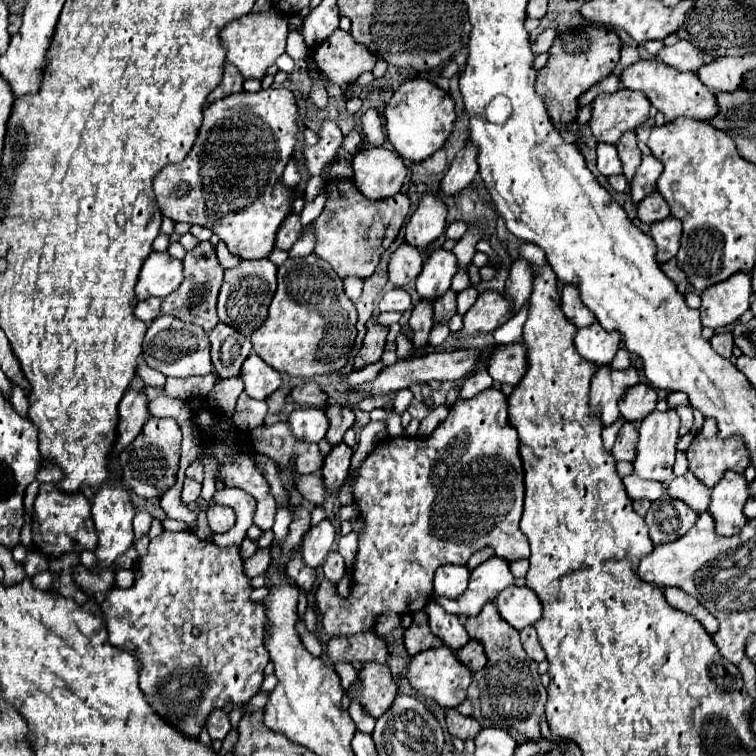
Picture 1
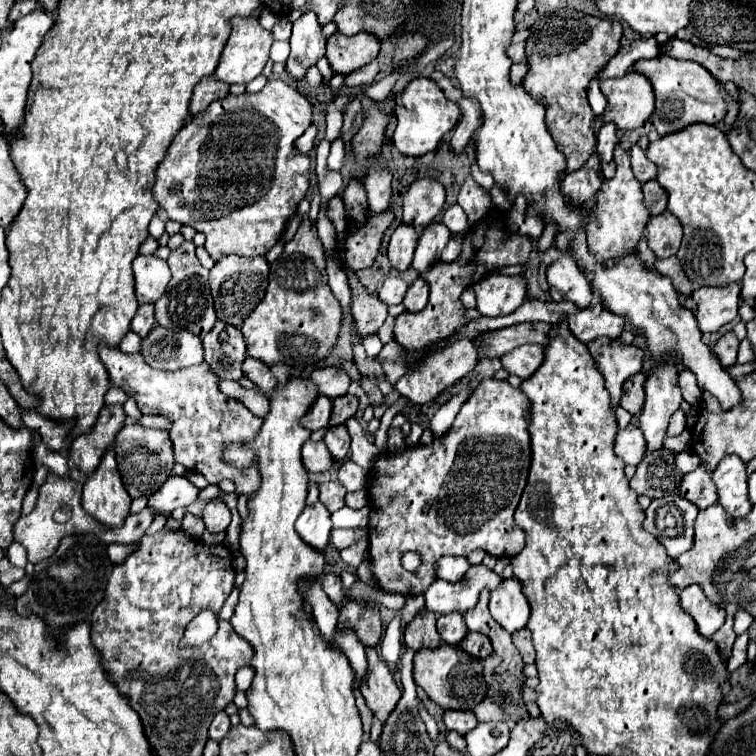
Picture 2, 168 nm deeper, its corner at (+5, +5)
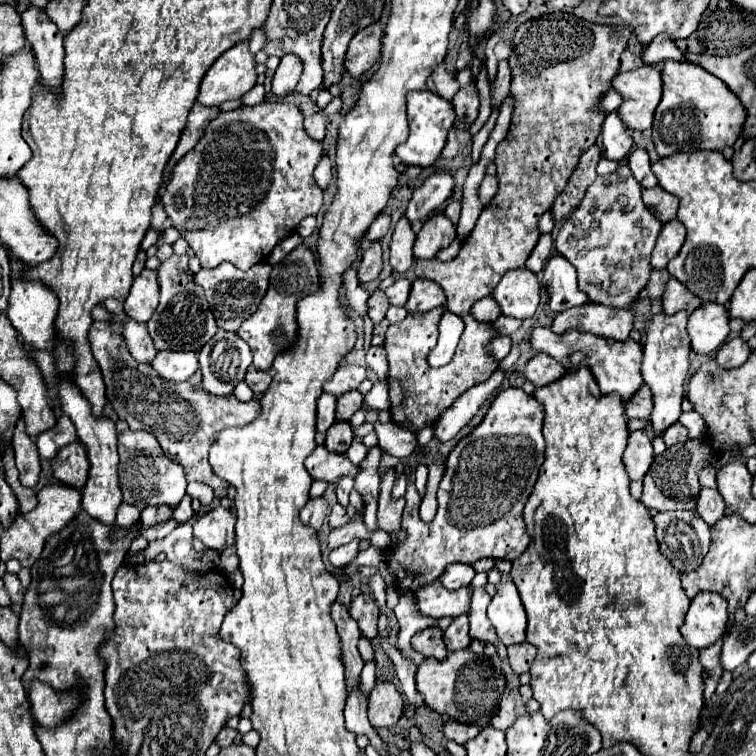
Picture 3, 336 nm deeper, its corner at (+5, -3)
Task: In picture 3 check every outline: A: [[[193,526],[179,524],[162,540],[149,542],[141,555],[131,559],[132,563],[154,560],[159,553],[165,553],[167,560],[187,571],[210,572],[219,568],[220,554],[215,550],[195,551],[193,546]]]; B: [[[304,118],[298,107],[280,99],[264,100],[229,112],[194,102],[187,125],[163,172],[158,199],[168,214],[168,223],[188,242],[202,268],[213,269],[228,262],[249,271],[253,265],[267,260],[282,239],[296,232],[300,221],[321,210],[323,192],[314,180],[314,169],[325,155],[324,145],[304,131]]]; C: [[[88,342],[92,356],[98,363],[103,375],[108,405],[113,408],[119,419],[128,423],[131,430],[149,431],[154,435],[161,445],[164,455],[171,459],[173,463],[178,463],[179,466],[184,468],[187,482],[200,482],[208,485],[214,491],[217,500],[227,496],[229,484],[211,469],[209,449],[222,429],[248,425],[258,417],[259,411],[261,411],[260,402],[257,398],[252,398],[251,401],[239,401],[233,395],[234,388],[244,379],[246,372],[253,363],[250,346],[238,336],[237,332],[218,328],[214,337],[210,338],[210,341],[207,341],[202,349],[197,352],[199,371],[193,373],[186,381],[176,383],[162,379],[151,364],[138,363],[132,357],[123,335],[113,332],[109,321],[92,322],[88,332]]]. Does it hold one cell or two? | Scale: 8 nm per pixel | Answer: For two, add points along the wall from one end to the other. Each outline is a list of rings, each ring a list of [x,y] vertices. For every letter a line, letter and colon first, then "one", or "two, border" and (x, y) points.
A: one
B: two, border (220, 111), (207, 125), (194, 146), (170, 170), (163, 187)
C: two, border (200, 370), (201, 379), (198, 383), (205, 390), (217, 396), (232, 394)

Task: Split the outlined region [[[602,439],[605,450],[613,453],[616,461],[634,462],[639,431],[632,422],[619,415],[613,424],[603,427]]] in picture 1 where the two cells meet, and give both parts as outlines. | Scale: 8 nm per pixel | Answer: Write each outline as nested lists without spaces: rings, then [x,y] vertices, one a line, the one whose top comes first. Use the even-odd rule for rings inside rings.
[[[619,415],[619,418],[613,422],[613,424],[609,424],[609,426],[604,426],[602,429],[602,439],[605,450],[610,451],[613,449],[614,442],[616,442],[617,436],[619,435],[619,431],[621,431],[621,427],[628,422],[626,418]]]
[[[626,422],[625,425],[621,427],[621,431],[619,431],[613,449],[610,450],[616,461],[634,462],[638,439],[639,431],[637,428],[635,428],[632,422]]]

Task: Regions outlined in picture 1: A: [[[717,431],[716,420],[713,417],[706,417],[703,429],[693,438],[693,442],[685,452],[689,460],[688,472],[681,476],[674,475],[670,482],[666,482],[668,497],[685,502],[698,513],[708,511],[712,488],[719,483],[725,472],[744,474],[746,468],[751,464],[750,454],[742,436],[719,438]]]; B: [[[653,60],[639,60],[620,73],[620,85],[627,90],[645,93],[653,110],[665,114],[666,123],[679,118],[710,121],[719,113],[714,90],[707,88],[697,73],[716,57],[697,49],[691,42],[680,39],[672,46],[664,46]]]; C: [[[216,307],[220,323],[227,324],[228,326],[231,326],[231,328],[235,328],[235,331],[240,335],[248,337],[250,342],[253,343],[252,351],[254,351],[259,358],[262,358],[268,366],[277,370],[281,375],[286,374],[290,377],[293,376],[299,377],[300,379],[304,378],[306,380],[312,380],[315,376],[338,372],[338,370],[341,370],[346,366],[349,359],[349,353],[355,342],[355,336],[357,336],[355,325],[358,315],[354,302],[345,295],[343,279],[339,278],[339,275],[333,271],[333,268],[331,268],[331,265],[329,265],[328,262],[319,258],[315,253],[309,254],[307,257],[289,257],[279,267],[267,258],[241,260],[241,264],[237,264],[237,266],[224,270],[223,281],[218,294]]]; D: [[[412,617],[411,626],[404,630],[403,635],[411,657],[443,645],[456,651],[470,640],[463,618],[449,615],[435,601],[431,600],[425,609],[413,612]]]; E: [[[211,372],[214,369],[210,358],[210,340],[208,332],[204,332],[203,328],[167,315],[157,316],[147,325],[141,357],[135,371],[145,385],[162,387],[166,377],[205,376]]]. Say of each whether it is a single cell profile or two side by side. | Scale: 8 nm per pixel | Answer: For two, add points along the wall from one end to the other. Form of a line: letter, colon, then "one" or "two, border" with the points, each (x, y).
A: two, border (688, 471), (700, 480), (711, 489)
B: two, border (657, 58), (679, 70), (694, 71), (696, 73)
C: two, border (278, 267), (276, 269), (277, 285), (268, 306), (266, 317), (249, 338)
D: two, border (424, 609), (430, 629), (444, 644)
E: two, border (140, 359), (153, 369), (165, 377)

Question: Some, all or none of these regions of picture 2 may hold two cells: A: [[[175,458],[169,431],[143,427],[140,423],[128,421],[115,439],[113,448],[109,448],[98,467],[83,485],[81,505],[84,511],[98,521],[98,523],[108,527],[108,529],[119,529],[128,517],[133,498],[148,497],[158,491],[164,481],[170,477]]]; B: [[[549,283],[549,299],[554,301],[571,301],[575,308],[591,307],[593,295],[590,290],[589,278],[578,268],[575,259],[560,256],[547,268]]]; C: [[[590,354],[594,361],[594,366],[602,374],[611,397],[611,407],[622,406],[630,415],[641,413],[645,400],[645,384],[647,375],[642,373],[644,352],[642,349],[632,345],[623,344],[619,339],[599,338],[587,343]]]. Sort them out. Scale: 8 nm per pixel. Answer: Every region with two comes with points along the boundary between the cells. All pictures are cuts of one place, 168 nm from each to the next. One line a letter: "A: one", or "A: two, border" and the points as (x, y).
A: two, border (113, 448), (117, 471), (125, 491), (132, 498)
B: one
C: two, border (641, 372), (632, 374), (623, 383), (618, 401), (619, 405)

